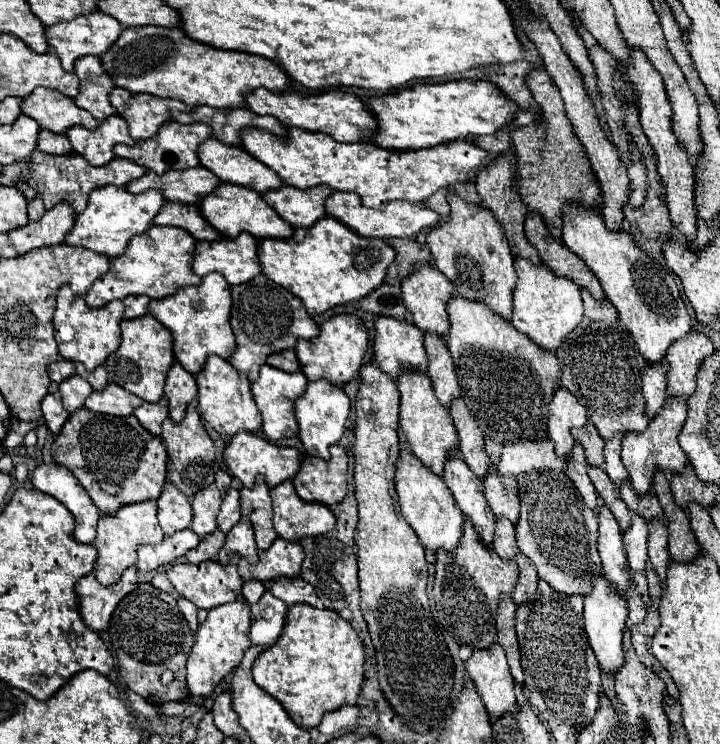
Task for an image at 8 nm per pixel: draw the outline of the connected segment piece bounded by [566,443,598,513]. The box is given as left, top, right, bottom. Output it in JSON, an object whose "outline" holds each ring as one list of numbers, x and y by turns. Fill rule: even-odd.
{"outline":[[574,443,574,449,572,449,572,453,570,453,570,457,568,457,566,463,568,463,566,475,572,479,574,487,580,491,584,503,586,503,594,513,598,513,598,495,596,495,596,489,594,489,588,473,586,473,588,463,586,463,586,455,584,455,582,445]]}

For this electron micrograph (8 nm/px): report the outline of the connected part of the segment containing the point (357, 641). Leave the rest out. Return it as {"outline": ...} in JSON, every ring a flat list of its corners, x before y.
{"outline":[[292,605,278,641,254,661,254,681,268,695,278,699,298,727,318,727,326,711,342,705,356,705,364,681,366,647,350,621,332,609]]}

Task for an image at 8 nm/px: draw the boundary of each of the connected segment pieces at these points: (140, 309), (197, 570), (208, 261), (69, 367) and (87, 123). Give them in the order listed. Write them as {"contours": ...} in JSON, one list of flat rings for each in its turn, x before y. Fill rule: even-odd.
{"contours":[[[130,295,130,297,126,297,126,299,124,299,124,305,126,305,124,317,126,317,126,319,134,319,134,317,146,315,146,313,148,313,148,303,150,303,150,299,144,297,144,295,140,295,140,297]],[[232,553,228,557,226,565,220,565,218,561,202,561,202,563,174,563,166,569,170,583,176,587,176,593,190,599,196,607,204,607,204,609,212,609,216,605,222,603,230,603,236,601,242,593,242,585,244,581,240,579,238,571,236,571,236,563,238,563,240,555]],[[240,233,236,239,200,241,196,243,196,259,192,271,198,277,220,273,230,285,252,281,262,273,258,259,258,241,250,233]],[[60,357,58,361,54,361,54,363,50,365,48,375,50,375,50,379,52,379,52,381,60,383,60,381,68,379,70,375,74,375,74,363,72,363,72,361,66,361,66,359,62,359,62,357]],[[38,87,26,99,22,99,22,113,38,121,42,129,54,133,66,133,74,125,94,129,98,121,84,109,80,109,74,99,62,95,60,91]]]}

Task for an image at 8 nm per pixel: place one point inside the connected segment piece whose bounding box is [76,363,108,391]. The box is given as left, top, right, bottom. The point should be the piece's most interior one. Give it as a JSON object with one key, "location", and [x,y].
{"location":[98,378]}

